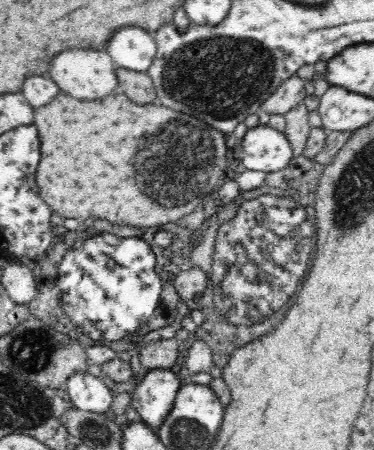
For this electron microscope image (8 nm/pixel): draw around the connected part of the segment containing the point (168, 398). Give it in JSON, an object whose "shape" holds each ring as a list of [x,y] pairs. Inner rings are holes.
{"shape":[[[149,369],[131,392],[131,407],[138,411],[142,421],[157,431],[174,408],[181,387],[171,369]]]}

